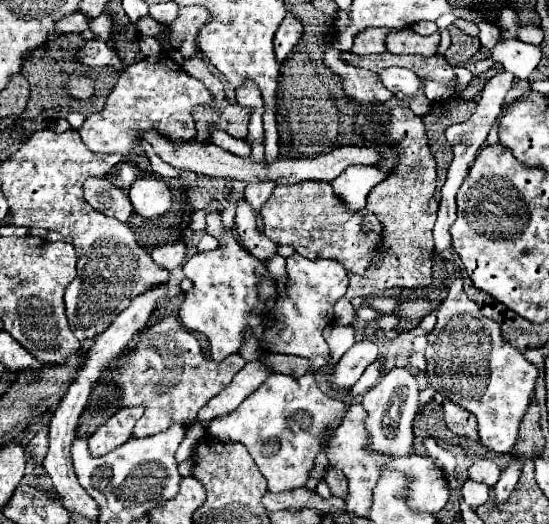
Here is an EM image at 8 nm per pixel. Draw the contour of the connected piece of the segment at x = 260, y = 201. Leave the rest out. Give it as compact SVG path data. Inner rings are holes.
M269 180L257 182L257 184L249 184L245 190L245 200L249 202L249 206L253 208L253 212L257 214L257 230L263 232L263 218L261 218L261 208L265 204L265 200L271 198L275 184L269 184Z

